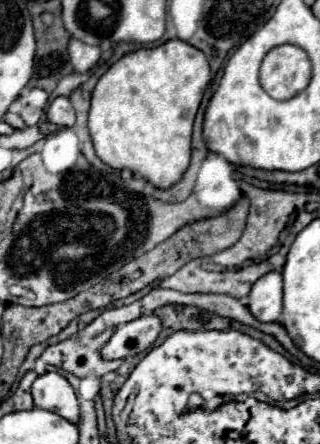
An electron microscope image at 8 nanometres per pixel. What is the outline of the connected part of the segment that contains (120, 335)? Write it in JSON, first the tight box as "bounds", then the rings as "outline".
{"bounds":[103,314,161,360],"outline":[[[145,314],[133,322],[115,328],[109,342],[103,344],[103,360],[117,360],[147,350],[161,332],[161,320],[155,314]]]}

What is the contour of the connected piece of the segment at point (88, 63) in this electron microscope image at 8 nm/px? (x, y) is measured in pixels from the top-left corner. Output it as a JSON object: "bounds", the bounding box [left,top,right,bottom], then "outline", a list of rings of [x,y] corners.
{"bounds":[69,40,101,72],"outline":[[[69,40],[69,58],[75,72],[87,72],[99,60],[101,50],[89,44],[79,44],[79,40]]]}

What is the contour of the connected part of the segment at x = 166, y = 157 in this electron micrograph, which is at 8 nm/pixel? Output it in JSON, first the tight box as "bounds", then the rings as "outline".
{"bounds":[89,40,209,188],"outline":[[[183,40],[125,54],[99,78],[91,94],[89,132],[97,156],[115,170],[129,168],[153,186],[169,188],[189,166],[193,120],[209,82],[205,54]]]}

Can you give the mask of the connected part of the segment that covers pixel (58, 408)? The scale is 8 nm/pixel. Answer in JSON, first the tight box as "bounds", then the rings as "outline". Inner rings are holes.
{"bounds":[31,372,79,424],"outline":[[[45,372],[43,376],[37,376],[31,392],[37,408],[51,410],[73,424],[79,420],[79,400],[75,390],[59,372]]]}

